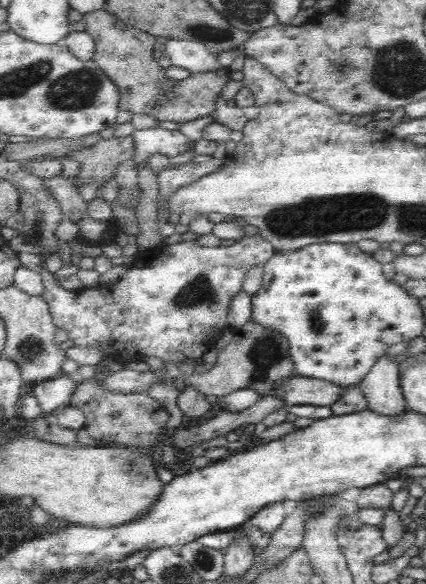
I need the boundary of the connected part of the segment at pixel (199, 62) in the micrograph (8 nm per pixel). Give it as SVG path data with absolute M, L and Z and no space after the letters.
M164 39L163 55L171 59L173 67L181 67L191 74L215 71L221 67L217 64L217 55L209 52L205 44L193 40Z

